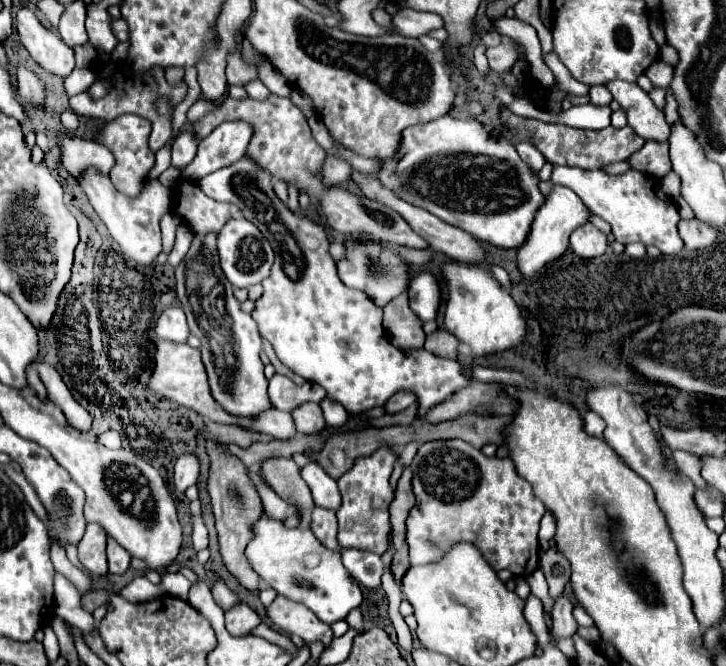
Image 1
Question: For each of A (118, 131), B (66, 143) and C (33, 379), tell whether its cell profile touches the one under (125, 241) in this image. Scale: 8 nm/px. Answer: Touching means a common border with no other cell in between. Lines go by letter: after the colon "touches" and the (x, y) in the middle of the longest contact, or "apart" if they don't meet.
A: touches (122, 192)
B: touches (95, 168)
C: apart

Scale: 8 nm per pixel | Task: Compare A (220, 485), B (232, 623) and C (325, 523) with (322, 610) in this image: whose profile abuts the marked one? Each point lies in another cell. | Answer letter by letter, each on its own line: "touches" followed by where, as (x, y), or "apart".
A: touches (247, 555)
B: apart
C: touches (321, 542)

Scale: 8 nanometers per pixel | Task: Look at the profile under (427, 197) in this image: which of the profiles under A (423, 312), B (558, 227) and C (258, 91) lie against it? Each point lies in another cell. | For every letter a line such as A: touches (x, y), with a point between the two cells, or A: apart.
A: apart
B: touches (531, 223)
C: apart

